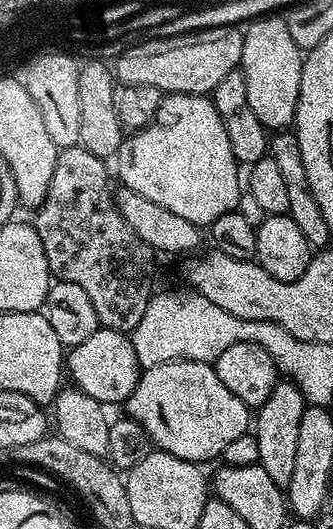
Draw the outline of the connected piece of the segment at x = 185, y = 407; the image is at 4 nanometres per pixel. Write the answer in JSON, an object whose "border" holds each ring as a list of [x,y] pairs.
{"border":[[[183,358],[145,367],[124,409],[142,424],[157,449],[199,464],[206,464],[209,458],[221,459],[224,448],[252,426],[251,407],[228,392],[211,363]]]}

